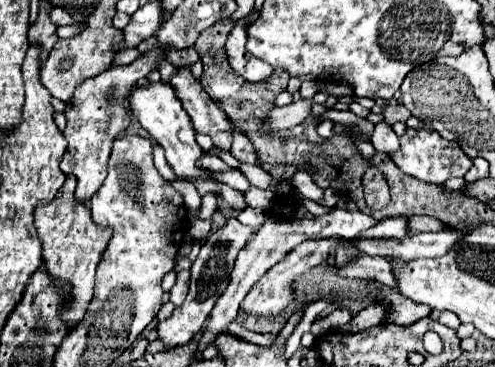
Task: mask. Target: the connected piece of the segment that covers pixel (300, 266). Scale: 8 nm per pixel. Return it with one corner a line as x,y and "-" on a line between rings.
295,251
287,253
275,267
271,267
247,293
241,303
241,311
255,313
263,317
273,317
283,311
289,301
293,301
293,281
327,261
327,253
299,255

